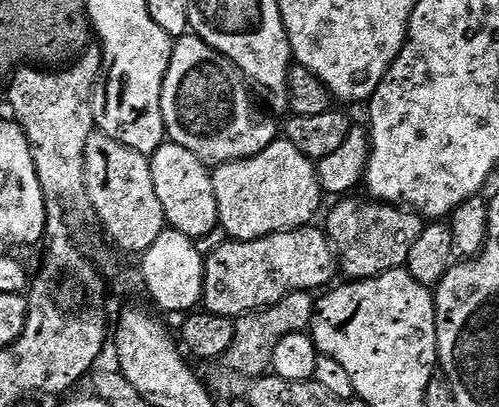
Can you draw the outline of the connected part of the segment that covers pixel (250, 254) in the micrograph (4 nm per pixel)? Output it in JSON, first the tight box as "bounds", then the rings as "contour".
{"bounds":[202,227,338,318],"contour":[[[319,227],[291,228],[288,232],[276,232],[273,236],[263,236],[257,240],[232,240],[218,247],[204,261],[202,304],[207,311],[219,316],[239,318],[246,312],[259,312],[262,308],[269,308],[271,304],[276,304],[295,292],[315,293],[316,288],[327,289],[337,276],[338,259],[328,242],[328,237]]]}

